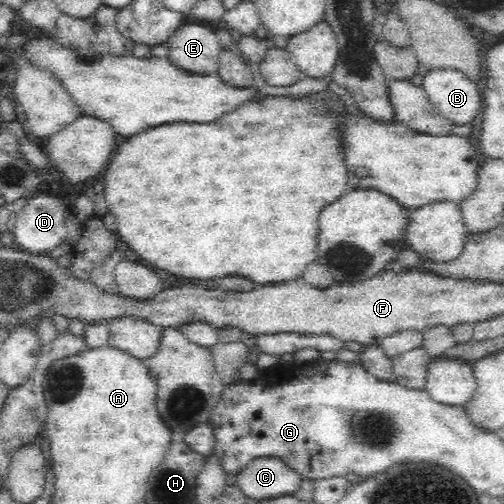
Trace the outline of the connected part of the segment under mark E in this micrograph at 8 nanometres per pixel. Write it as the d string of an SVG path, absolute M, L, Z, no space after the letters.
M200 24L177 26L167 38L167 58L181 70L207 75L219 68L219 56L223 51L218 34Z

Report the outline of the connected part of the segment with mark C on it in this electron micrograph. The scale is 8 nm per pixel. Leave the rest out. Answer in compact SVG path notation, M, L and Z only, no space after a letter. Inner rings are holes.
M278 457L251 458L236 476L237 485L258 501L291 495L303 480L303 476Z

